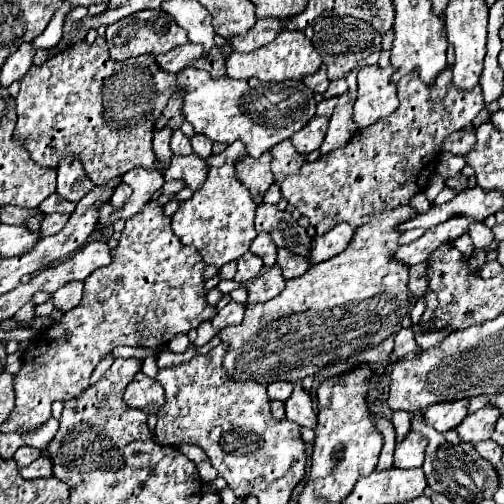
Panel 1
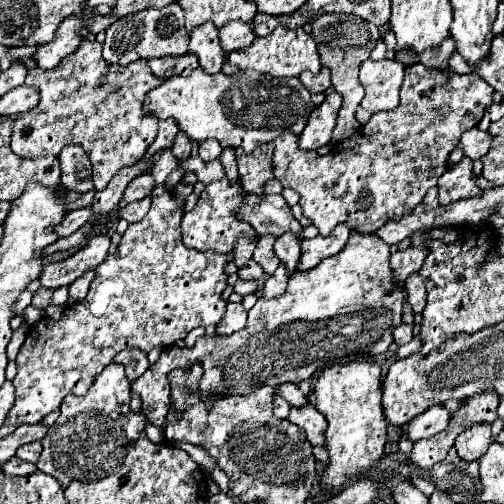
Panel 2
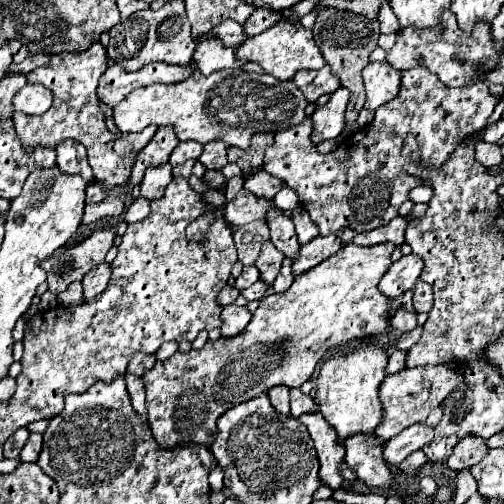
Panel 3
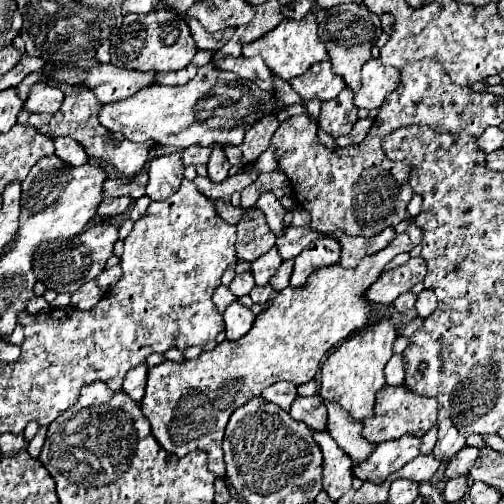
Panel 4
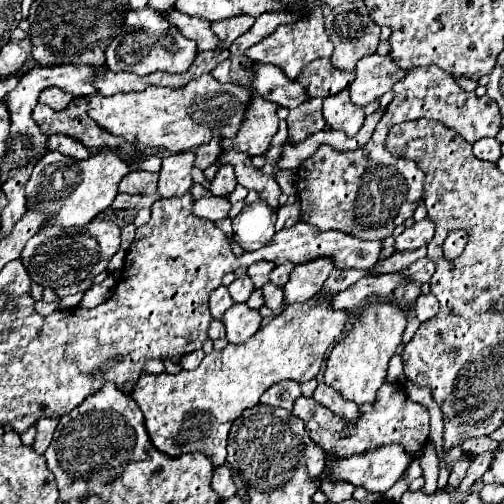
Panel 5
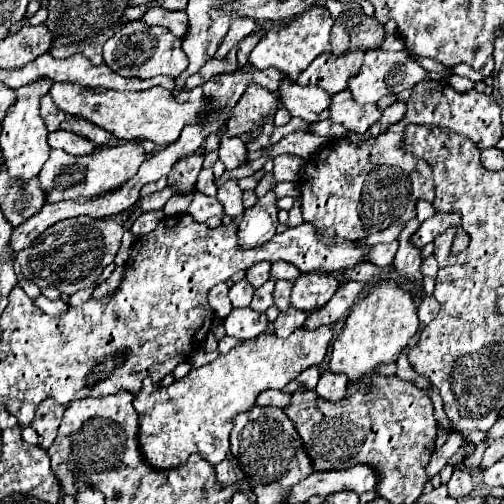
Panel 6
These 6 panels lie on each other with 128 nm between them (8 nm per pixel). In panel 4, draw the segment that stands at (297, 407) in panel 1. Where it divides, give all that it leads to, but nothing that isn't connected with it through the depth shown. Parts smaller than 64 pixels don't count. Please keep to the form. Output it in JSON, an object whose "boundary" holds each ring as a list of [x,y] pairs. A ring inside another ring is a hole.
{"boundary":[[[326,430],[314,432],[312,436],[324,454],[324,490],[330,500],[338,500],[352,486],[352,460]]]}

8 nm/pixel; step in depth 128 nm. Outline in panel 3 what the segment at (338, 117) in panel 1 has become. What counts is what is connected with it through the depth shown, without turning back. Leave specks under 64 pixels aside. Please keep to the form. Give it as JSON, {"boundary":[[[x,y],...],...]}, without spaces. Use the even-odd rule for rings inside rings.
{"boundary":[[[324,8],[318,12],[316,24],[312,28],[314,40],[326,60],[326,64],[332,68],[332,74],[338,76],[340,84],[350,90],[350,102],[346,108],[346,126],[354,124],[358,118],[358,112],[364,106],[364,86],[362,86],[362,68],[368,64],[368,54],[376,48],[376,40],[380,36],[378,32],[378,20],[368,20],[364,16],[344,12],[344,10],[334,10],[334,8]]]}

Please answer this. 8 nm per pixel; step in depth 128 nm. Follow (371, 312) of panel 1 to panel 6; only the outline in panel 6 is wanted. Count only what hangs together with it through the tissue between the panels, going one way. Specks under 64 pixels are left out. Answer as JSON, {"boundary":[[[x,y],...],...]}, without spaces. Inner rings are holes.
{"boundary":[[[434,214],[432,218],[424,220],[420,224],[420,228],[416,230],[416,234],[412,234],[412,244],[416,248],[426,246],[428,242],[432,242],[438,234],[444,232],[444,228],[448,226],[458,226],[460,224],[460,216],[458,214]],[[332,324],[318,326],[316,330],[298,328],[288,338],[260,334],[252,340],[238,342],[228,354],[220,354],[214,362],[190,370],[168,388],[144,380],[142,390],[134,396],[134,408],[140,416],[138,440],[148,464],[154,468],[176,468],[184,464],[190,454],[200,454],[214,466],[222,462],[230,450],[228,436],[234,428],[234,416],[248,412],[260,392],[284,388],[306,368],[322,364],[332,336]]]}

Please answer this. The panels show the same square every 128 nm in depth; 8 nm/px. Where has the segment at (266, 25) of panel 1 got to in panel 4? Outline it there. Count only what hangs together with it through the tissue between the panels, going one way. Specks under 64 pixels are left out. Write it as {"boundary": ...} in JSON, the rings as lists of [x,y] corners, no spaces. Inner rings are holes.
{"boundary":[[[190,20],[188,26],[190,26],[192,38],[196,40],[196,46],[200,50],[220,50],[234,36],[234,30],[236,30],[236,28],[224,28],[224,32],[210,34],[204,30],[204,26],[198,20]]]}

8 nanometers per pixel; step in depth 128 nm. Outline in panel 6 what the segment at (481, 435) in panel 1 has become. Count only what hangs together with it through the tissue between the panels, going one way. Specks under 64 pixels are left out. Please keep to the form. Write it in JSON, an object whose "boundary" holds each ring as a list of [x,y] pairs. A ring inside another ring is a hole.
{"boundary":[[[454,468],[452,478],[448,480],[448,492],[454,498],[464,498],[472,492],[474,482],[472,482],[472,472],[464,468]]]}

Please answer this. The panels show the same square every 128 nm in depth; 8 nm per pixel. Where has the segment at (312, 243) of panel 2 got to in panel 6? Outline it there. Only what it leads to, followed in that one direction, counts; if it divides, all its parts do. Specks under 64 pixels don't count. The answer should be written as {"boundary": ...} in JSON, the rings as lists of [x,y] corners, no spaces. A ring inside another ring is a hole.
{"boundary":[[[302,272],[292,288],[290,306],[298,310],[314,312],[324,306],[334,292],[338,290],[338,282],[328,272]]]}

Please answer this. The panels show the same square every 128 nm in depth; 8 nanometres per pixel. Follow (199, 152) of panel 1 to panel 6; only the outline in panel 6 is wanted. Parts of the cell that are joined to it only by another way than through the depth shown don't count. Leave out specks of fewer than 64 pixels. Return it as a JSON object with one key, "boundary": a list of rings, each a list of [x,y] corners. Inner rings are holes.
{"boundary":[[[236,180],[224,182],[218,188],[216,198],[222,202],[224,212],[228,216],[234,216],[234,218],[240,218],[242,216],[242,212],[244,212],[244,206],[242,206],[242,190],[240,190],[240,186],[238,186]]]}

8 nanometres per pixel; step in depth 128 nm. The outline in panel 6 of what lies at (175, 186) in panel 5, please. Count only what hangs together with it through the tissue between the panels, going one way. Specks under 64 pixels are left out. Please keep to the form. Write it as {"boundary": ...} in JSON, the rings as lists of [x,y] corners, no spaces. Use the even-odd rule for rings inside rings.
{"boundary":[[[194,152],[192,156],[186,156],[184,160],[176,162],[172,166],[172,172],[168,174],[168,186],[174,186],[176,192],[190,192],[196,184],[202,160],[204,160],[202,152]]]}

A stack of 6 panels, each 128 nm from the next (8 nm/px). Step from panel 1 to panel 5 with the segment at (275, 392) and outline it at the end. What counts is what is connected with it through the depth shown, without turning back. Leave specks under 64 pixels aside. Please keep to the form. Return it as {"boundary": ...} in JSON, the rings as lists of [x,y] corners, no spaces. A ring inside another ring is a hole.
{"boundary":[[[388,382],[382,384],[382,388],[378,390],[376,402],[374,404],[364,404],[360,408],[360,412],[362,412],[362,416],[358,418],[358,422],[348,428],[346,422],[340,416],[332,416],[332,412],[328,408],[324,408],[322,404],[318,404],[314,398],[300,396],[294,402],[294,410],[292,410],[294,416],[304,420],[310,438],[326,454],[334,454],[334,456],[340,456],[340,458],[348,458],[352,454],[362,454],[366,450],[372,450],[372,448],[378,448],[378,446],[386,446],[386,444],[392,444],[392,442],[394,444],[402,444],[416,458],[420,454],[422,446],[428,440],[430,412],[428,412],[426,406],[412,402],[404,394],[402,386],[388,384]]]}

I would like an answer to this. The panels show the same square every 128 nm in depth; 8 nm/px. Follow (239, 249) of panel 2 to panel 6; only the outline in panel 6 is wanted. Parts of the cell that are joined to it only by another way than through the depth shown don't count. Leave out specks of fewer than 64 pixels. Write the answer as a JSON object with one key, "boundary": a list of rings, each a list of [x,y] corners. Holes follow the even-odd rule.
{"boundary":[[[270,190],[266,196],[258,198],[258,202],[252,208],[244,210],[236,236],[242,248],[256,248],[266,244],[276,234],[277,226],[278,206],[276,196]]]}

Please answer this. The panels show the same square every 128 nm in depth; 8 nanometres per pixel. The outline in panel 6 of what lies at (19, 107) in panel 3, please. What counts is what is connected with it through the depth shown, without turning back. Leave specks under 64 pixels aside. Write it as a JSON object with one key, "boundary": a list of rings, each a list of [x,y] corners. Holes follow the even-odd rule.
{"boundary":[[[56,82],[50,88],[50,96],[52,96],[54,104],[60,110],[64,110],[68,114],[76,114],[76,116],[80,116],[84,120],[90,120],[96,126],[100,126],[100,128],[108,130],[110,134],[114,134],[116,138],[124,138],[124,140],[146,138],[146,140],[154,142],[160,148],[176,142],[184,126],[188,126],[188,124],[204,124],[208,118],[222,116],[222,114],[228,112],[226,108],[218,108],[216,100],[206,98],[202,94],[200,86],[190,90],[188,102],[178,102],[172,96],[170,90],[160,88],[160,86],[140,90],[140,92],[116,92],[116,90],[106,90],[106,88],[86,90],[86,88],[80,88],[76,84]]]}

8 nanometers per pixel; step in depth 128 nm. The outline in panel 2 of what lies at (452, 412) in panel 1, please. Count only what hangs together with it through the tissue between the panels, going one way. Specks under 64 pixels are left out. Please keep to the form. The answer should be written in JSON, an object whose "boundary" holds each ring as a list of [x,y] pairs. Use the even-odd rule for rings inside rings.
{"boundary":[[[438,404],[436,408],[428,408],[428,412],[422,412],[420,416],[416,416],[416,420],[410,420],[408,438],[416,442],[442,432],[450,422],[450,414],[452,412],[442,404]]]}

